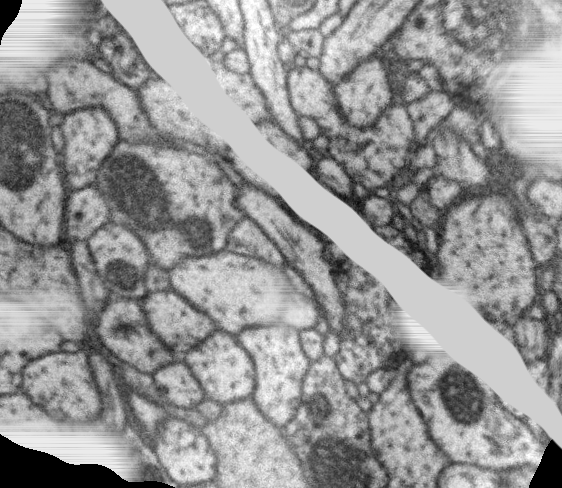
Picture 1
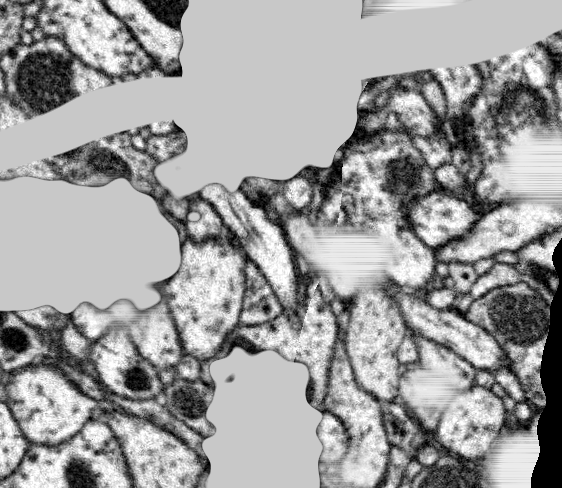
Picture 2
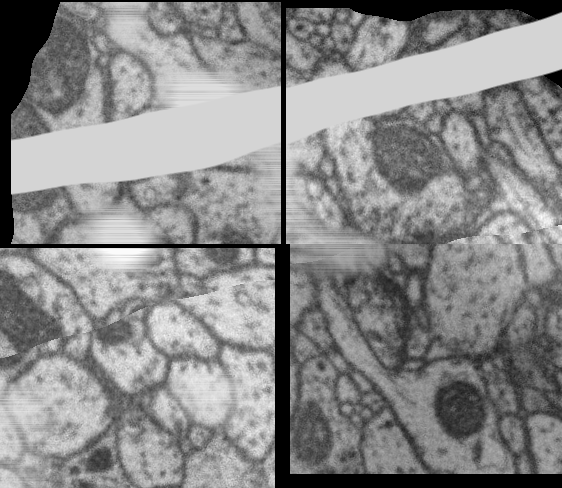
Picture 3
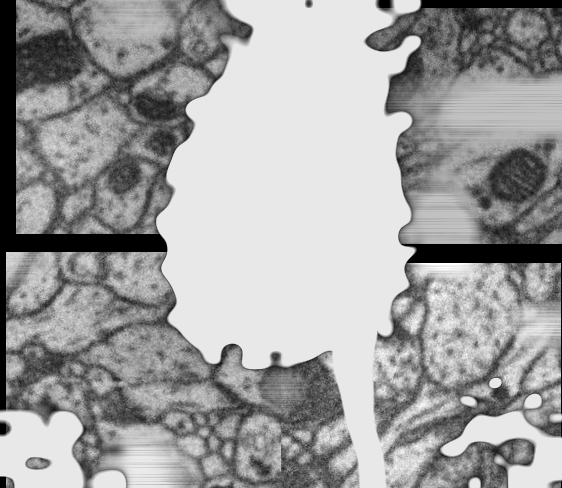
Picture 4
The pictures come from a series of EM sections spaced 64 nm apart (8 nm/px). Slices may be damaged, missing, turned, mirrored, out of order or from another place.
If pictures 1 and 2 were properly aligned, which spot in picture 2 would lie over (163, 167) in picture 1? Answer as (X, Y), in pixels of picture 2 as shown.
(317, 365)

